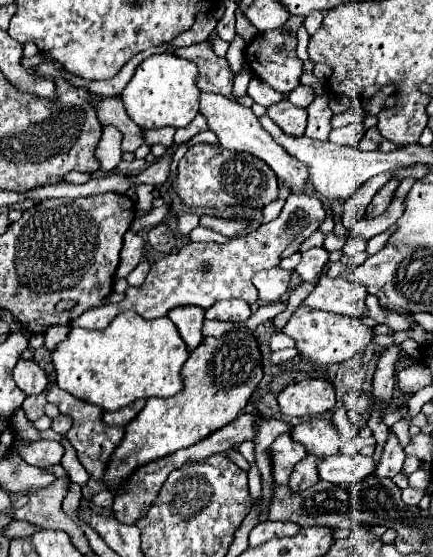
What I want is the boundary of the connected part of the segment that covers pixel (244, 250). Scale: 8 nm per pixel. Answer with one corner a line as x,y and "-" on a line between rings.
289,195
279,217
261,225
249,235
235,237
225,245
219,243
189,243
179,253
169,253
151,265
147,281
141,287
129,287
125,299
117,305
109,303
97,309
85,311
77,317
71,327
83,329
105,329
115,315
123,309
137,311
145,319
165,317
169,309
177,305
197,305
209,309
209,305
221,299
243,299
249,305
257,301
257,289
251,283
253,275
261,269
277,267
283,257
289,257
299,251
301,241
317,231
317,225
325,219
323,203
313,195

